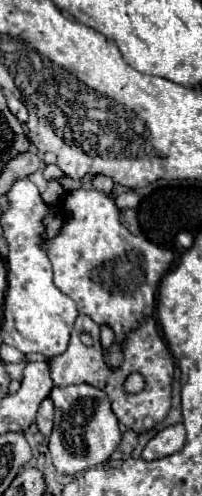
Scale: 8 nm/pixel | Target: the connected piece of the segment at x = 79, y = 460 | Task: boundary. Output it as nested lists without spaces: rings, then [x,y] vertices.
[[[75,384],[65,388],[55,386],[51,390],[51,398],[55,402],[55,426],[53,434],[49,436],[49,452],[55,468],[61,474],[75,476],[107,462],[121,442],[119,420],[111,410],[107,394],[91,384]]]

